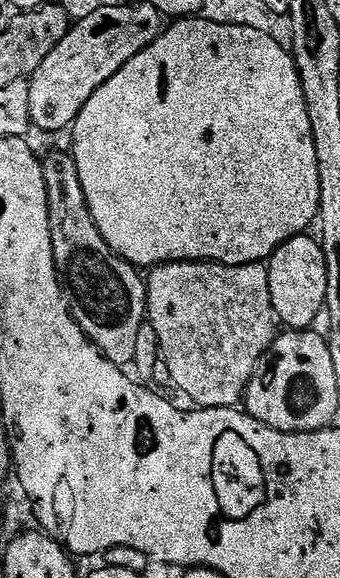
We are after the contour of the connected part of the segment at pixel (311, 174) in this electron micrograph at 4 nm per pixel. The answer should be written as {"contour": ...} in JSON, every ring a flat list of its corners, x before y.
{"contour":[[190,16,174,21,162,34,157,37,145,51,139,56,132,58,87,104,83,104,83,112,73,121,71,135,73,134,73,147,71,153,75,164,79,168,79,180,83,184,83,196,87,196,87,204,91,208,91,216,107,244,125,262,130,262,132,266,138,268,152,268,161,266,165,262,218,262,224,266,242,266,252,262,264,263,270,256,277,251,284,242,291,240,297,234,306,233,309,225,318,221,321,213,321,193,319,192,319,160,315,156,315,136,311,132,311,116,307,116,307,104,303,96,303,84,299,80,299,72,296,64,293,63,292,53,286,47,280,46,271,36,263,32,255,32,255,28,243,28,242,26,228,26,227,24,215,24,209,22,204,16]]}

